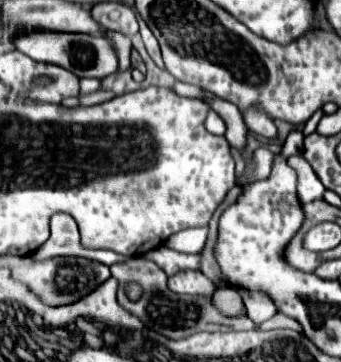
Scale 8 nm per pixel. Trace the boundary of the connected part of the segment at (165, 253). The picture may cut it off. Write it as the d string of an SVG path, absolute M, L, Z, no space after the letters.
M168 246L154 248L146 256L150 260L154 260L168 276L174 276L174 274L178 274L182 270L200 270L200 262L202 262L200 254L184 254L184 252L172 250Z

